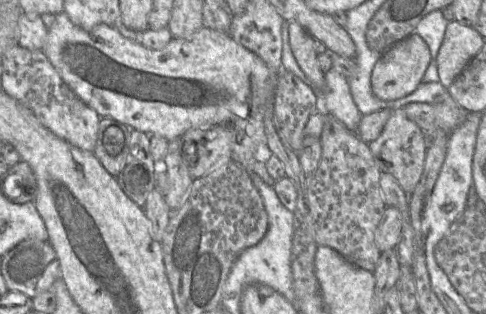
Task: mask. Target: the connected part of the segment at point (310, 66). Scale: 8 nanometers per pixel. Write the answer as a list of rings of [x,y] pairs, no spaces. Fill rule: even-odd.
[[[288,22],[288,30],[290,48],[299,67],[315,89],[323,89],[325,79],[319,67],[315,39],[297,22]]]

